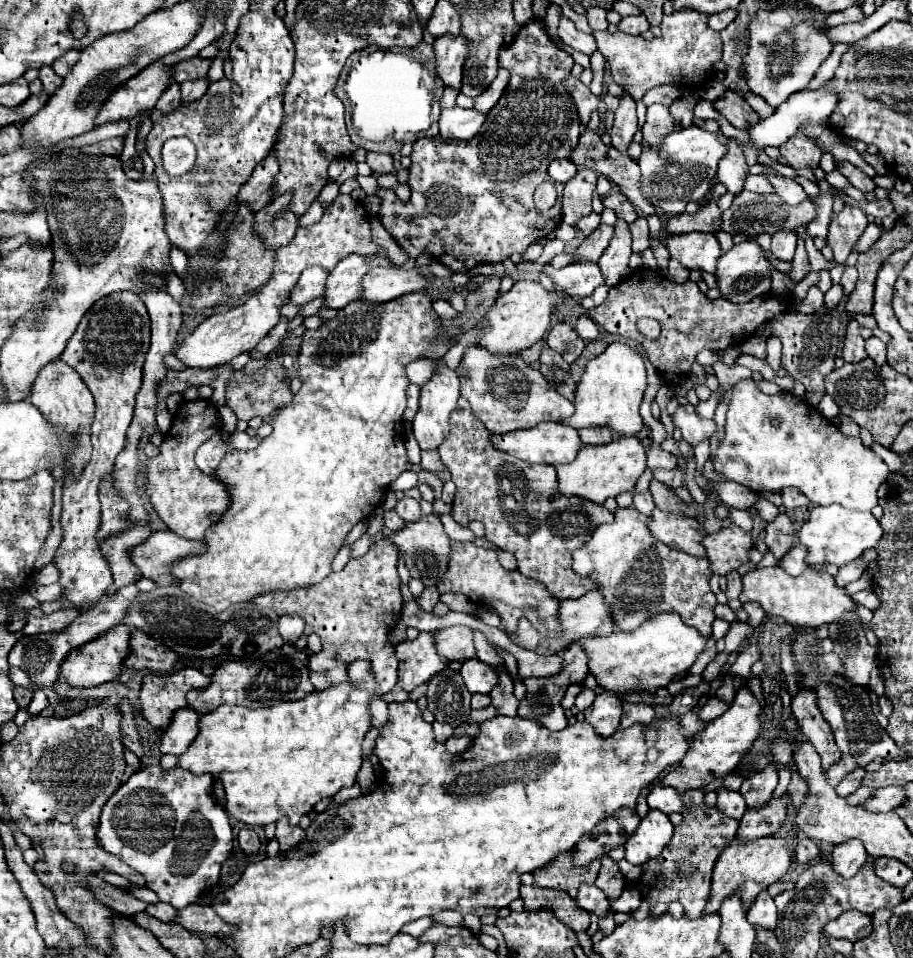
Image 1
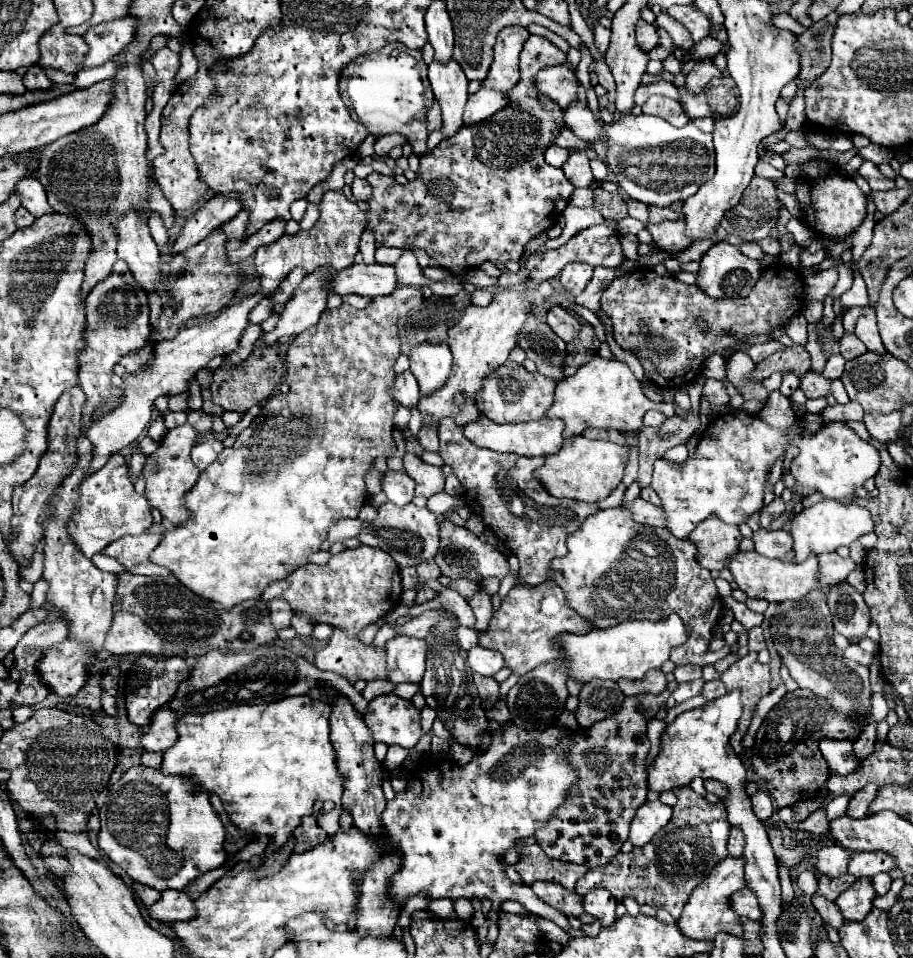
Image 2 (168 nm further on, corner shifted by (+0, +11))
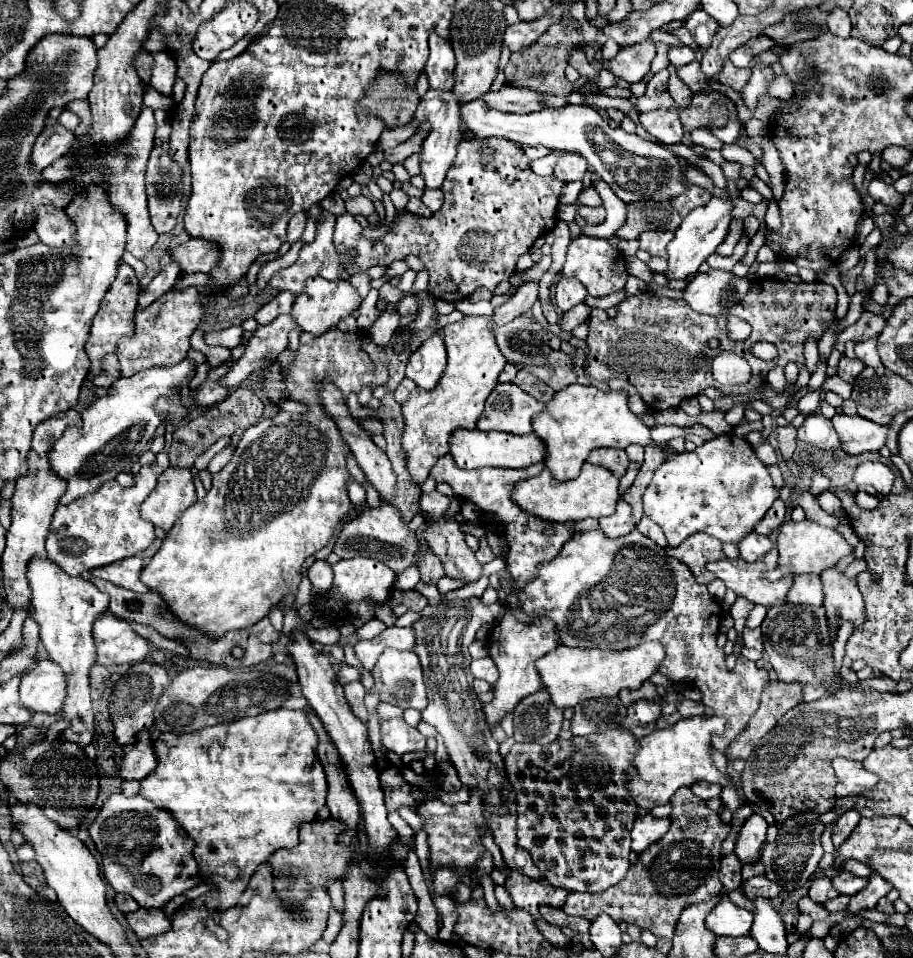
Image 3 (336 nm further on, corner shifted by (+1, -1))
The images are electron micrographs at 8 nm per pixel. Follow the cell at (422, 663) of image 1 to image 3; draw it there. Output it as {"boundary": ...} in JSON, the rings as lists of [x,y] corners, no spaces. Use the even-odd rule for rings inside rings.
{"boundary":[[[387,648],[379,656],[371,674],[375,678],[375,686],[371,688],[371,692],[379,692],[381,702],[401,706],[403,710],[423,710],[427,706],[421,664],[413,650],[401,652],[395,648]]]}

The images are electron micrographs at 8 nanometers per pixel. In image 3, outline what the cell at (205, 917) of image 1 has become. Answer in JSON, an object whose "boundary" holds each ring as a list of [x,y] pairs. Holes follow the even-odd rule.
{"boundary":[[[139,908],[137,912],[127,914],[127,922],[131,924],[133,932],[139,938],[157,936],[157,934],[165,934],[167,930],[171,930],[171,918],[163,912],[163,908],[155,908],[155,910]]]}

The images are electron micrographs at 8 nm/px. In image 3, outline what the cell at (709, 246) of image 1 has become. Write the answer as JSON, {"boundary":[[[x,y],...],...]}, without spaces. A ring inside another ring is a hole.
{"boundary":[[[643,232],[639,236],[641,248],[647,250],[651,256],[667,258],[667,244],[673,238],[673,232]]]}

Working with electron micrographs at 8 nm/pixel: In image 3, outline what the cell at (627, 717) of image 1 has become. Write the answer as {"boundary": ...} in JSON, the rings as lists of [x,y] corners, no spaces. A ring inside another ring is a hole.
{"boundary":[[[617,726],[617,728],[609,728],[605,732],[595,732],[583,738],[571,738],[571,740],[555,740],[547,746],[539,746],[539,744],[513,744],[511,752],[505,756],[505,770],[507,770],[507,778],[515,790],[515,802],[517,802],[517,836],[519,836],[519,846],[523,846],[525,850],[529,850],[535,866],[541,870],[541,874],[545,876],[547,882],[551,882],[553,886],[561,886],[567,888],[571,892],[601,892],[607,886],[615,886],[627,872],[629,868],[629,852],[631,852],[631,826],[633,820],[637,818],[637,806],[631,798],[631,794],[627,794],[627,782],[631,778],[635,778],[635,768],[631,766],[631,758],[639,752],[639,740],[631,734],[631,730]]]}

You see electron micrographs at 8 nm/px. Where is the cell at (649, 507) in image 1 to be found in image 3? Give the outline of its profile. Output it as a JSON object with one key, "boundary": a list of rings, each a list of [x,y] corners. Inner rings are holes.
{"boundary":[[[643,516],[643,518],[639,520],[639,524],[637,524],[637,530],[639,530],[641,534],[649,536],[651,540],[655,540],[659,546],[663,546],[663,548],[667,546],[667,542],[665,542],[665,534],[663,534],[661,526],[659,526],[659,524],[655,524],[655,522],[651,522],[651,518]]]}

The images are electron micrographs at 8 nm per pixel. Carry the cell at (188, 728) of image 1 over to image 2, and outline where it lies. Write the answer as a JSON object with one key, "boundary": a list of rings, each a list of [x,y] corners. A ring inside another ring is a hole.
{"boundary":[[[160,708],[152,720],[150,726],[146,730],[146,734],[142,736],[142,750],[144,752],[164,752],[170,746],[174,746],[176,742],[176,724],[178,716],[176,712],[170,712],[168,708]]]}

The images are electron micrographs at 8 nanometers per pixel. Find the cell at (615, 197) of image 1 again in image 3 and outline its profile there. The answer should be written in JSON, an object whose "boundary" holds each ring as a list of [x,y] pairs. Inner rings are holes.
{"boundary":[[[581,206],[579,210],[579,216],[587,220],[587,224],[601,224],[605,220],[605,208],[599,206],[599,208],[591,208],[591,206]]]}

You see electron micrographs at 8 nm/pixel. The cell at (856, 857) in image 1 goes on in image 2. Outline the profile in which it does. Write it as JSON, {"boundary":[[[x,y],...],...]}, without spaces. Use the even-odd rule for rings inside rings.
{"boundary":[[[838,844],[822,846],[816,852],[816,876],[840,878],[848,870],[848,850]]]}

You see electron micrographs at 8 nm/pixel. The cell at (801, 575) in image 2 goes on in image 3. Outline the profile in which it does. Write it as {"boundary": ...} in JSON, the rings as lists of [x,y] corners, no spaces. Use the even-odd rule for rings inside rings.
{"boundary":[[[774,547],[765,556],[760,558],[763,562],[743,562],[743,558],[735,560],[717,560],[709,562],[707,568],[725,582],[729,590],[733,590],[737,596],[747,598],[753,604],[761,604],[765,608],[785,602],[787,590],[791,588],[793,574],[781,578],[781,580],[767,580],[763,576],[766,570],[777,567],[778,550]]]}

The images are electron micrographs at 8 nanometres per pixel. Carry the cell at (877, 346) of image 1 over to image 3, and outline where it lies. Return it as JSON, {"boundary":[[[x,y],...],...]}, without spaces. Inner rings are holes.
{"boundary":[[[875,336],[869,338],[869,340],[865,340],[865,342],[857,342],[855,344],[855,354],[857,354],[857,358],[861,362],[865,362],[867,366],[873,366],[877,374],[885,372],[885,368],[881,364],[881,358],[877,354],[877,338]]]}

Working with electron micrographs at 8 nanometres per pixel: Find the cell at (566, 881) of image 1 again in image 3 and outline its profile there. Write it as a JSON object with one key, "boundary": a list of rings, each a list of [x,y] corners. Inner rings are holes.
{"boundary":[[[515,870],[507,876],[505,888],[513,904],[517,908],[525,908],[531,916],[535,916],[535,908],[541,904],[563,908],[563,902],[567,900],[567,892],[569,892],[563,888],[551,886],[545,878],[539,878],[539,880],[527,878],[525,874],[519,874]]]}

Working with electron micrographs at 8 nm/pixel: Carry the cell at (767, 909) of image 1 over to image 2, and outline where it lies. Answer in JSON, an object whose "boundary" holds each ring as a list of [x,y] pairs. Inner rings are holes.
{"boundary":[[[748,888],[738,890],[736,894],[732,894],[732,898],[728,898],[732,910],[736,910],[736,914],[750,918],[750,920],[760,920],[762,918],[762,910],[756,902],[756,894],[752,894]]]}

